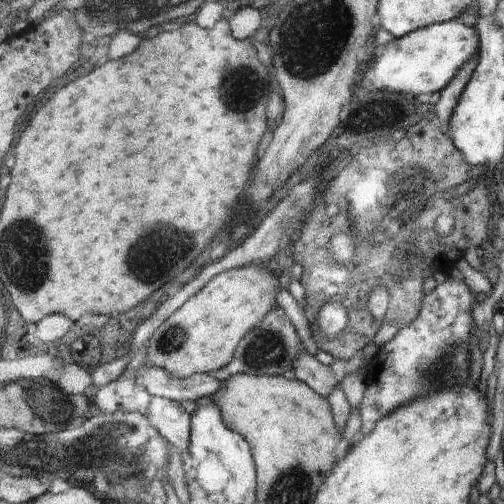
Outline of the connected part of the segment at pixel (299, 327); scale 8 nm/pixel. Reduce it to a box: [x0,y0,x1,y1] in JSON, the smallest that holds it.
[276,287,318,356]

